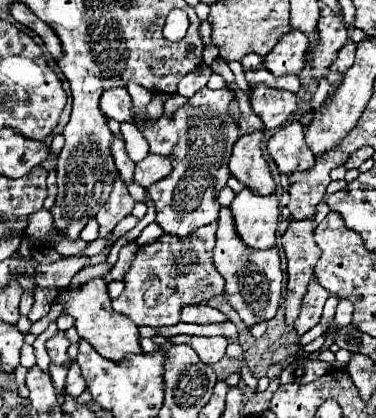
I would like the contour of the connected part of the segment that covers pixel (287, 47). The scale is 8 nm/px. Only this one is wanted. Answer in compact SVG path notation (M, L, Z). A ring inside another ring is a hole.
M292 29L264 57L264 67L276 77L280 77L280 75L298 75L304 67L306 51L308 51L306 35Z

